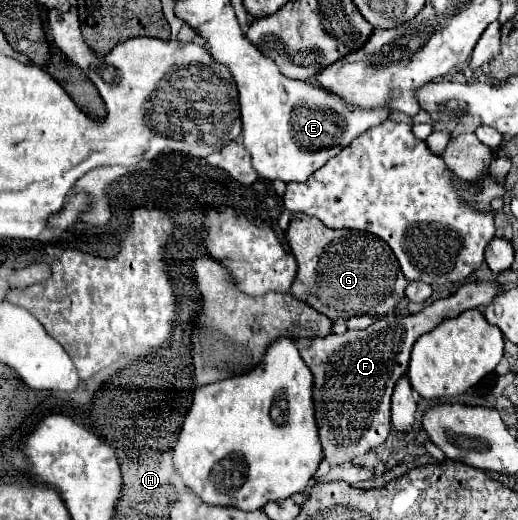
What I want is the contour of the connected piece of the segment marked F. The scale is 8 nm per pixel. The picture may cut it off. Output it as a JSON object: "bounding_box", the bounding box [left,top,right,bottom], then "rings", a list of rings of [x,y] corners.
{"bounding_box":[300,281,498,465],"rings":[[[494,281],[464,283],[454,295],[426,305],[420,313],[406,317],[386,315],[364,331],[346,331],[344,335],[312,339],[306,349],[300,349],[300,355],[314,377],[312,401],[324,459],[330,465],[344,465],[352,461],[352,457],[382,445],[390,433],[392,391],[406,375],[416,339],[432,331],[444,319],[456,317],[468,309],[486,307],[496,295],[498,285]]]}

